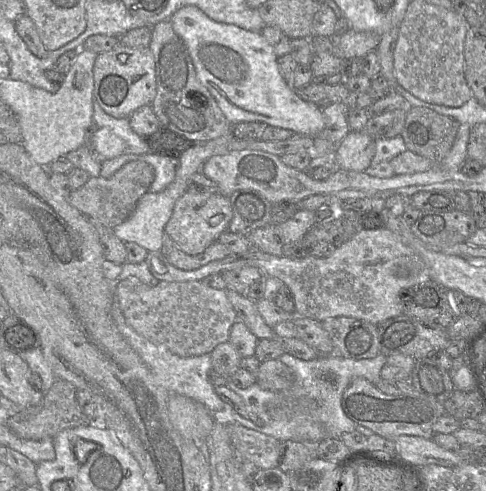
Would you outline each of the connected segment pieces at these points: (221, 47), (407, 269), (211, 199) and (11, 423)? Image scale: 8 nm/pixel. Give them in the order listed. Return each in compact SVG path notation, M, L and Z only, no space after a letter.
M194 5L180 8L168 20L186 45L199 81L209 90L232 125L261 122L312 137L312 158L335 150L338 144L317 137L325 127L322 108L303 100L284 80L278 68L278 57L261 32L216 22Z
M386 227L360 228L348 241L323 258L291 259L253 248L242 256L212 261L192 271L174 267L161 251L148 252L146 263L157 280L167 282L202 281L209 275L222 274L228 270L256 267L265 277L275 277L290 289L295 299L295 317L307 317L318 322L351 317L379 325L402 314L400 292L403 289L432 280L422 258Z
M186 190L175 202L165 233L176 246L188 255L202 253L218 236L227 230L232 219L229 197L221 193L200 193Z
M56 377L51 387L46 391L42 390L43 398L38 404L15 412L7 420L7 426L16 436L26 440L40 440L53 438L65 429L80 426L96 426L95 422L89 420L81 411L76 399L77 389L70 382Z

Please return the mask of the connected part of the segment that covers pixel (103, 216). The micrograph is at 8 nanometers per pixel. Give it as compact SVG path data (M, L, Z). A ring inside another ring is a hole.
M133 160L125 163L109 178L90 177L81 188L72 190L68 199L89 220L95 220L113 230L132 214L153 181L153 167L145 161Z

